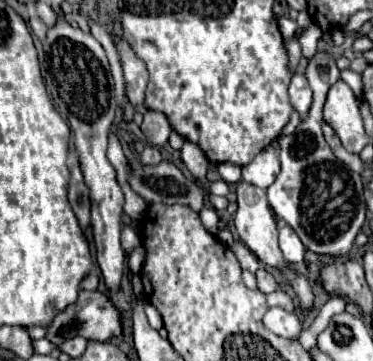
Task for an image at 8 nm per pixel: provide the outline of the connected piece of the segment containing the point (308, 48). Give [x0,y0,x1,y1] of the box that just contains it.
[300,25,323,59]

